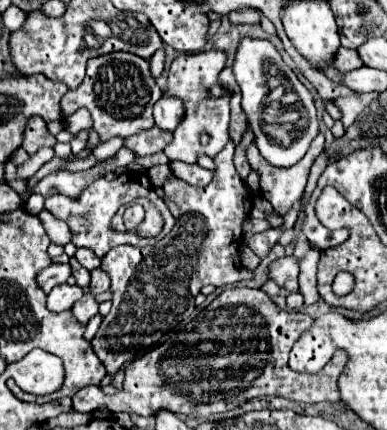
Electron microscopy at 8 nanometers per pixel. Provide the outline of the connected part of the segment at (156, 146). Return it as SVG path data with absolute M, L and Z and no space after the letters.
M153 126L151 130L143 130L125 140L125 146L131 148L137 156L161 152L165 150L167 144L171 144L171 134L167 134L167 130L159 130L157 126Z

